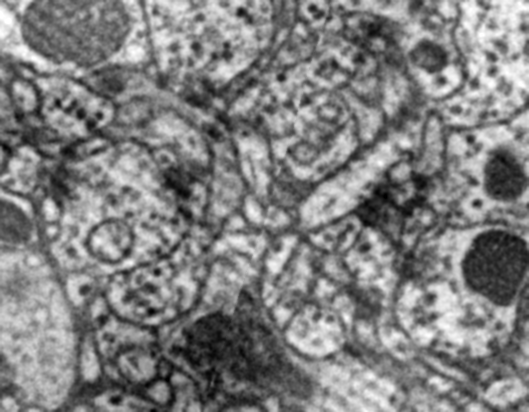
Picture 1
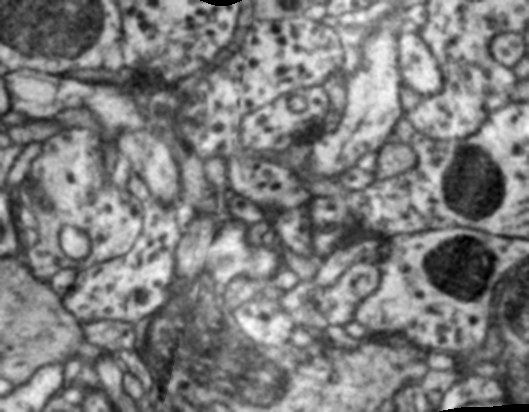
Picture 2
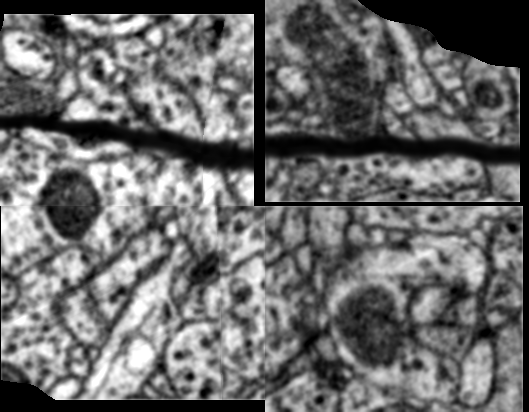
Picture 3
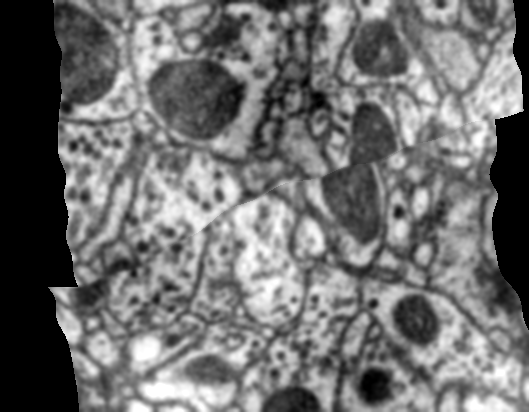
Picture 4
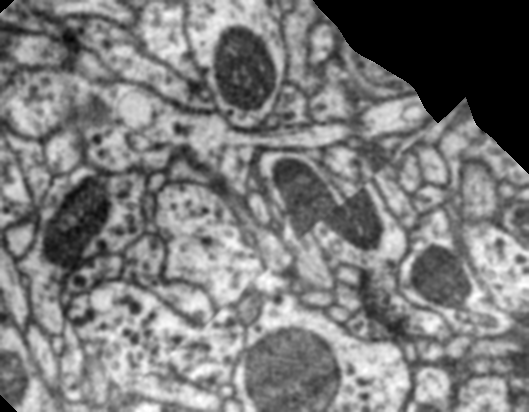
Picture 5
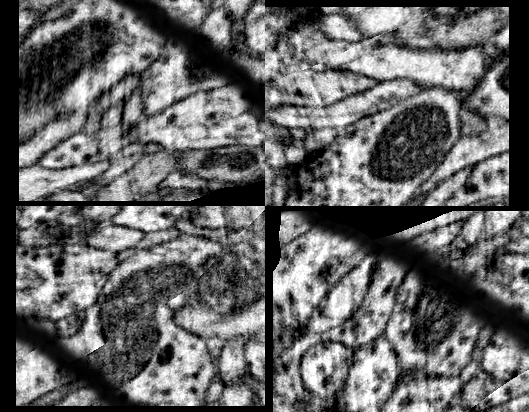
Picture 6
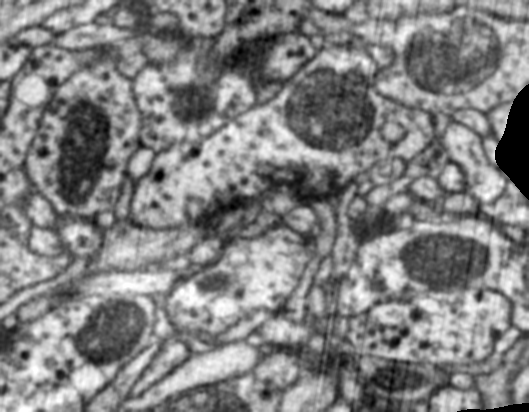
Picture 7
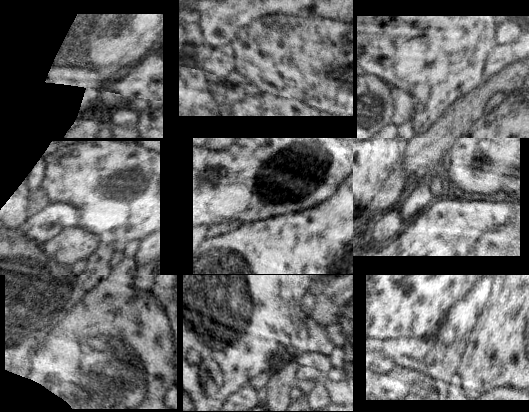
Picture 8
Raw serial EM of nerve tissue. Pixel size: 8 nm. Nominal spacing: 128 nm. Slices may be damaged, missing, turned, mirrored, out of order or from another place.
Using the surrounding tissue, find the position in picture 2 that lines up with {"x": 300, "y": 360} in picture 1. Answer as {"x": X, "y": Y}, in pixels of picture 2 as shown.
{"x": 254, "y": 349}

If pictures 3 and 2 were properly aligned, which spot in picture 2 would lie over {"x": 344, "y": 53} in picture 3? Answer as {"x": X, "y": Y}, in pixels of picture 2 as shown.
{"x": 213, "y": 376}

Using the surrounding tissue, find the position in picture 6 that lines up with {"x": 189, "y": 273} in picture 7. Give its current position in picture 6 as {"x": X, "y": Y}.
{"x": 492, "y": 68}

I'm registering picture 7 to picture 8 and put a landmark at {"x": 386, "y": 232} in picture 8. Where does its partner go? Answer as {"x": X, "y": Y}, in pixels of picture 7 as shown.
{"x": 212, "y": 258}

